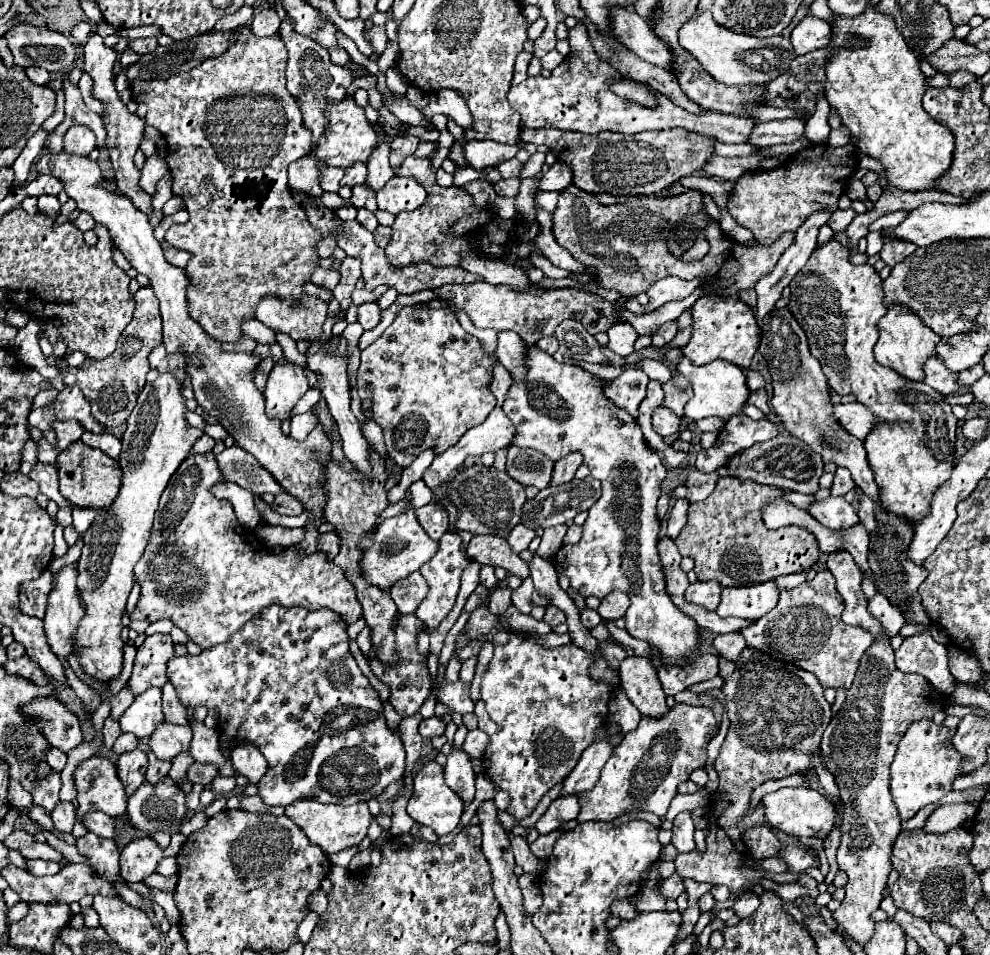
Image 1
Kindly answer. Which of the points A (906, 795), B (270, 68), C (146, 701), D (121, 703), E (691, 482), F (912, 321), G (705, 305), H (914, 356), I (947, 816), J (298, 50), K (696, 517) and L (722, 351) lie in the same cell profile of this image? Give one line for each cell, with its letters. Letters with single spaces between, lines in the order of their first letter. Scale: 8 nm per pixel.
A
B
C
D
E
F H
G L
I
J
K

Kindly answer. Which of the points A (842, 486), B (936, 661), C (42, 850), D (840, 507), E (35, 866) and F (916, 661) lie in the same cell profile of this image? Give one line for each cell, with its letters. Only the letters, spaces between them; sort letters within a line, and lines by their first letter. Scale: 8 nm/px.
A
B F
C
D
E

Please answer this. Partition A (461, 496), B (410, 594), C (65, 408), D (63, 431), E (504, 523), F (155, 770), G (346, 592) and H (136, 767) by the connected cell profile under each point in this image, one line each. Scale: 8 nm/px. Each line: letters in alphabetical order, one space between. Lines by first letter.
A E
B
C
D
F
G
H

